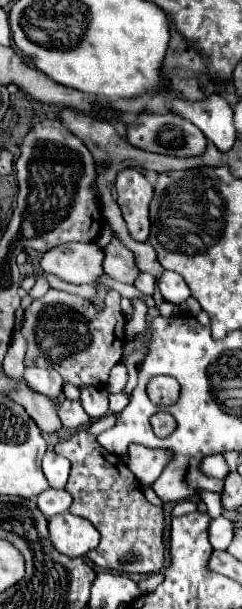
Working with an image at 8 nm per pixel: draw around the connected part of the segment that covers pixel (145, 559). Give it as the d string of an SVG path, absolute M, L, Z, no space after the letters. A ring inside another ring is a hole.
M80 429L70 439L54 445L54 451L72 463L66 491L72 495L70 513L88 519L102 535L100 545L88 553L90 561L106 571L156 573L164 565L164 511L146 501L138 479L126 463L108 453L88 429Z

